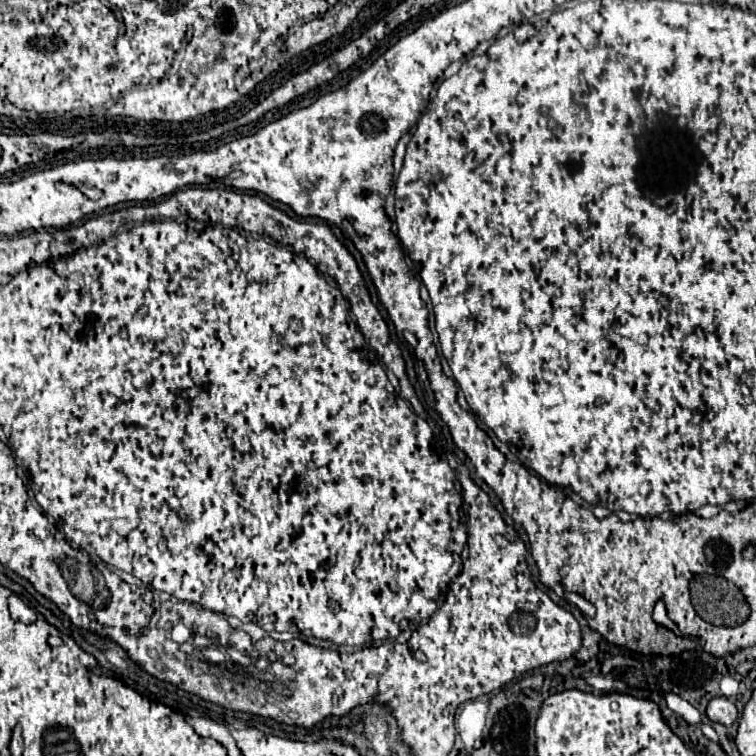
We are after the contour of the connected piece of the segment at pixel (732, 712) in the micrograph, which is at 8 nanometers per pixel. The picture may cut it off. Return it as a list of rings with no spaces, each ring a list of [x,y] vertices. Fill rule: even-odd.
[[[715,696],[709,700],[707,704],[707,718],[711,722],[719,722],[723,726],[731,726],[737,720],[737,708],[731,700],[727,700],[725,696]]]

